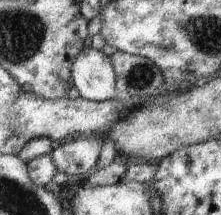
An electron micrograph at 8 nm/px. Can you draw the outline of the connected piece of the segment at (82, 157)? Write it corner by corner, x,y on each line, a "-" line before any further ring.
98,132
80,134
78,139
53,149
49,157
55,165
55,171
70,177
85,177
95,166
103,143

